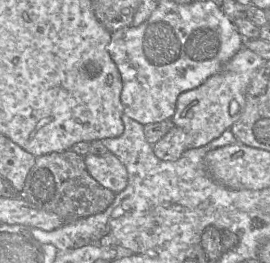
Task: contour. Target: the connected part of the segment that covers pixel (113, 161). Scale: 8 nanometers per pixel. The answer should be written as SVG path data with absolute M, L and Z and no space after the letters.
M112 153L84 156L89 174L102 186L115 194L123 191L128 184L128 172L120 159Z

